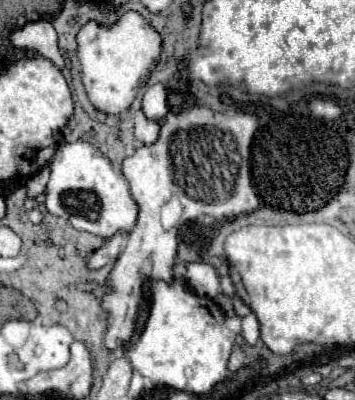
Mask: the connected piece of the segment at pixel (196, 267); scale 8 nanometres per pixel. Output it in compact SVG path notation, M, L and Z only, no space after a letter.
M189 263L183 280L201 297L215 299L221 293L219 275L207 263Z

